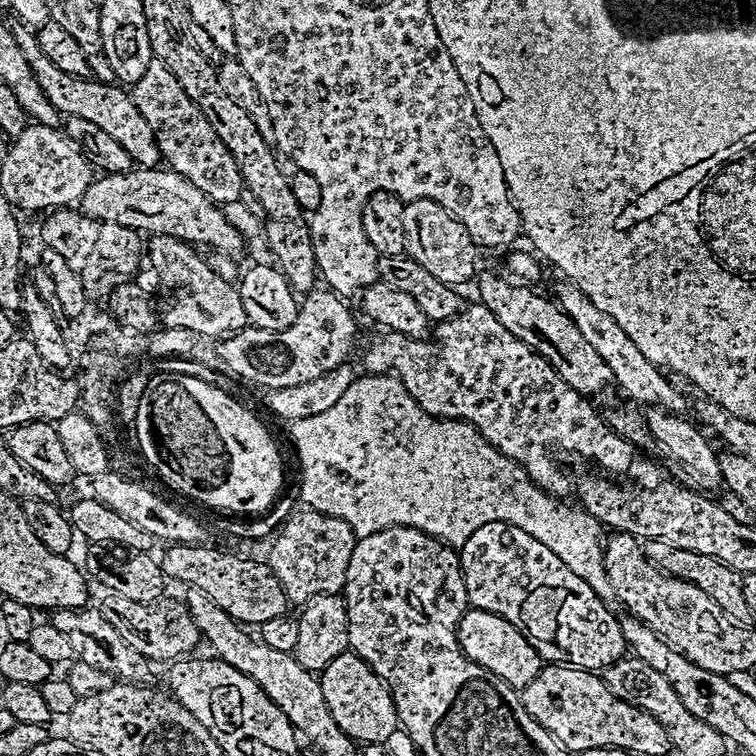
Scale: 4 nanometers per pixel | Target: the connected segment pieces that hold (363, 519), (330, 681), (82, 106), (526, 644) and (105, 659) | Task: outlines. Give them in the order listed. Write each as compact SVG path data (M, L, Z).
M394 374L387 375L357 375L356 381L350 386L350 390L346 390L346 394L342 394L342 398L338 398L338 402L334 402L334 406L330 406L330 410L322 410L322 414L314 414L310 418L291 421L292 444L296 447L297 458L300 459L300 496L308 503L305 505L313 512L323 512L327 509L329 513L339 514L342 520L349 524L357 537L369 536L383 528L401 524L402 526L422 530L426 534L444 541L445 544L453 546L463 546L475 530L476 525L505 520L508 524L526 530L526 534L538 538L538 542L542 542L542 546L550 546L550 550L554 550L554 554L558 554L558 558L562 558L562 562L566 562L566 566L570 566L570 570L574 570L574 574L578 574L582 578L582 582L586 582L586 586L590 586L590 590L594 590L594 594L598 594L601 602L609 606L615 605L617 598L614 594L614 586L610 586L610 574L606 574L604 546L602 535L600 536L600 531L602 531L600 521L595 520L590 513L584 511L583 507L575 506L576 508L571 508L570 505L564 504L568 502L563 499L550 496L547 492L544 492L528 476L524 465L511 460L498 449L492 448L490 442L486 442L486 438L482 438L482 434L474 425L467 424L464 420L446 420L426 414L426 410L422 410L422 406L418 406L418 402L414 402L414 398L410 396L402 381Z
M349 650L338 654L334 662L330 662L319 673L322 695L326 697L326 706L330 706L330 714L334 714L334 722L342 726L342 730L351 740L364 744L383 744L398 729L396 707L392 694L384 681L374 674L374 670L355 652Z
M17 27L15 33L16 41L22 46L22 54L26 54L42 90L61 114L65 117L86 118L88 122L94 122L96 126L106 130L106 134L121 143L122 150L126 150L128 157L139 167L154 168L161 163L162 155L156 132L142 116L142 110L138 110L138 106L133 102L131 91L125 90L116 82L105 82L87 76L78 77L60 70L50 62L46 54L40 52L37 33L31 27Z
M469 607L460 619L460 625L456 627L456 636L460 640L460 649L471 660L478 662L478 666L498 674L498 678L502 678L517 690L525 688L542 667L540 655L536 653L532 643L514 625L506 622L506 618L493 612Z
M87 604L81 608L53 609L48 620L56 630L60 630L70 640L74 655L79 661L96 670L108 672L115 679L125 683L139 683L145 686L155 683L151 661L135 650L130 642L126 642L126 638L123 638L122 634L107 621L99 607Z

